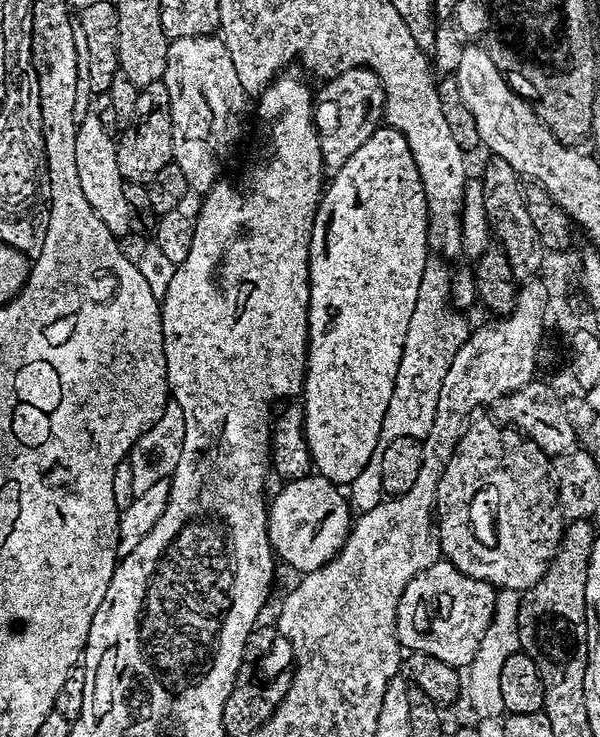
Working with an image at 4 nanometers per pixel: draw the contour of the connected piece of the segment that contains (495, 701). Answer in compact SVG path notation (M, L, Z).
M509 588L499 589L496 593L495 612L491 626L486 630L482 642L469 664L466 672L466 693L470 696L473 712L481 719L501 719L505 715L505 702L502 699L502 689L499 688L499 675L502 662L510 654L519 651L520 639L518 638L518 610L520 609L521 593Z

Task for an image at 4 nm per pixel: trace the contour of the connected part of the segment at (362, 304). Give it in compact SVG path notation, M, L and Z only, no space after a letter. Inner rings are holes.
M381 126L377 128L373 136L366 138L366 142L362 142L362 146L358 146L358 150L354 150L354 154L350 154L350 158L346 158L346 166L342 166L342 170L338 170L338 174L327 181L320 198L320 205L316 211L312 237L310 237L310 246L308 247L308 366L304 369L304 386L302 389L302 401L304 400L302 427L304 429L304 441L307 442L308 450L312 454L312 468L318 470L319 475L325 476L334 485L352 485L354 478L358 478L358 474L362 474L362 470L366 470L366 466L370 462L370 452L377 451L381 447L382 418L386 414L386 406L390 406L390 394L394 394L394 382L398 378L398 366L402 362L402 350L406 346L406 330L410 330L410 317L414 314L414 302L418 302L418 286L422 286L422 274L424 273L424 267L428 265L429 259L428 203L426 202L424 187L422 186L422 178L418 174L418 166L414 162L414 154L410 154L410 146L406 142L406 138L402 138L402 134L398 130Z

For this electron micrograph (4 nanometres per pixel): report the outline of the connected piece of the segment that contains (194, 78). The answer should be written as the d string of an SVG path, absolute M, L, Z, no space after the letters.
M216 34L171 41L163 82L170 92L172 159L186 174L189 189L203 194L221 179L220 171L244 132L244 87L238 82L230 50L226 50L224 41Z

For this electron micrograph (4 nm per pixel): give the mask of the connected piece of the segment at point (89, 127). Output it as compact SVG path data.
M91 114L76 125L74 138L74 163L78 166L78 183L82 185L82 194L86 194L86 202L90 202L90 210L102 218L102 226L110 230L118 238L124 238L132 232L130 226L130 202L126 202L125 179L118 170L118 140L108 132L98 116Z

